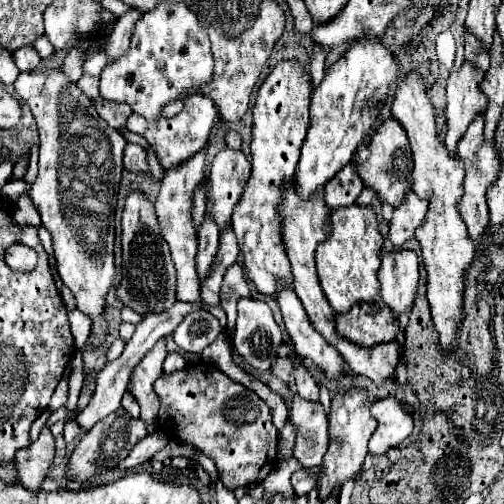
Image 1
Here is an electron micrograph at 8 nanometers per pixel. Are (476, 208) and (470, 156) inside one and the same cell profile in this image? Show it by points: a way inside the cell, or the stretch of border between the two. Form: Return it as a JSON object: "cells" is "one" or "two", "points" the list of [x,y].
{"cells":"one","points":[[472,184]]}

